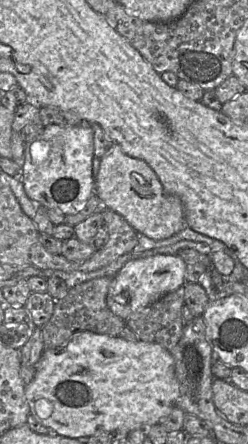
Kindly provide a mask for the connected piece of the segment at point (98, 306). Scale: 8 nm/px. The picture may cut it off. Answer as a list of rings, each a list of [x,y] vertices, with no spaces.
[[[99,277],[81,283],[67,292],[66,296],[56,300],[54,312],[42,327],[44,350],[54,349],[64,344],[73,334],[90,331],[110,336],[119,336],[126,321],[115,315],[107,305],[107,295],[113,277]]]

